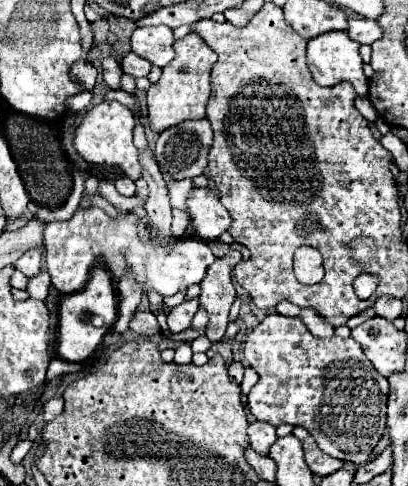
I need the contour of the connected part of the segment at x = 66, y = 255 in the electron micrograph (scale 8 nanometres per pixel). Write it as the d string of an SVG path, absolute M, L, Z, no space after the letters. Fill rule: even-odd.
M96 206L78 208L70 220L50 222L44 230L44 246L46 268L52 276L54 288L62 296L80 292L94 266L104 266L114 282L132 274L142 292L152 288L162 296L172 296L180 288L188 288L204 278L208 264L216 258L208 248L208 242L196 238L174 238L172 244L158 244L152 238L150 224L146 224L148 238L142 240L138 234L138 222L140 218L134 212L118 212L118 216L112 218Z

